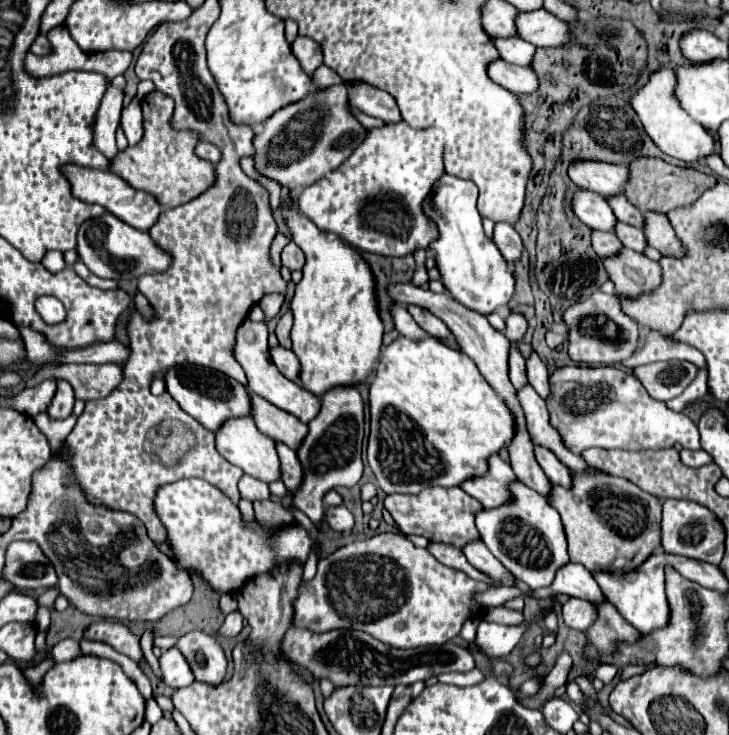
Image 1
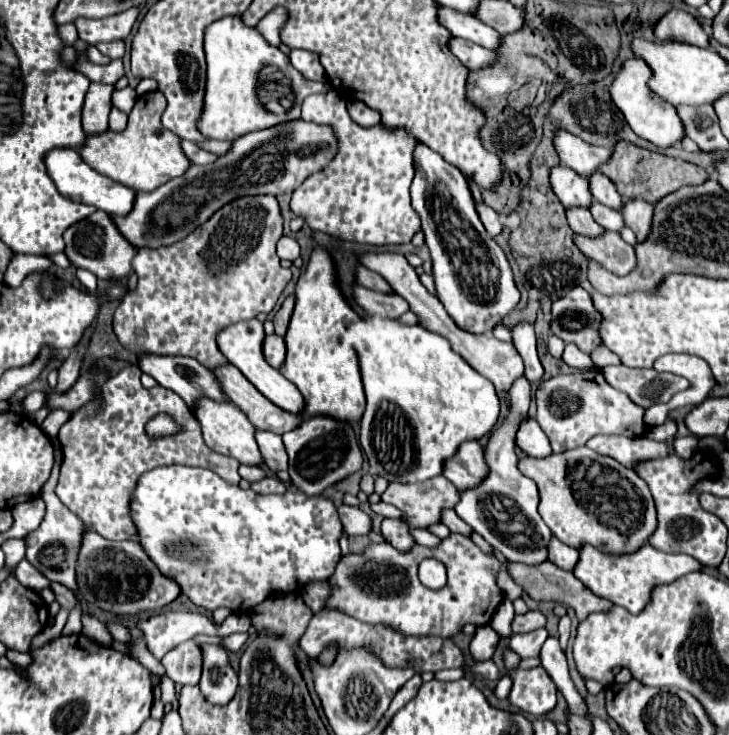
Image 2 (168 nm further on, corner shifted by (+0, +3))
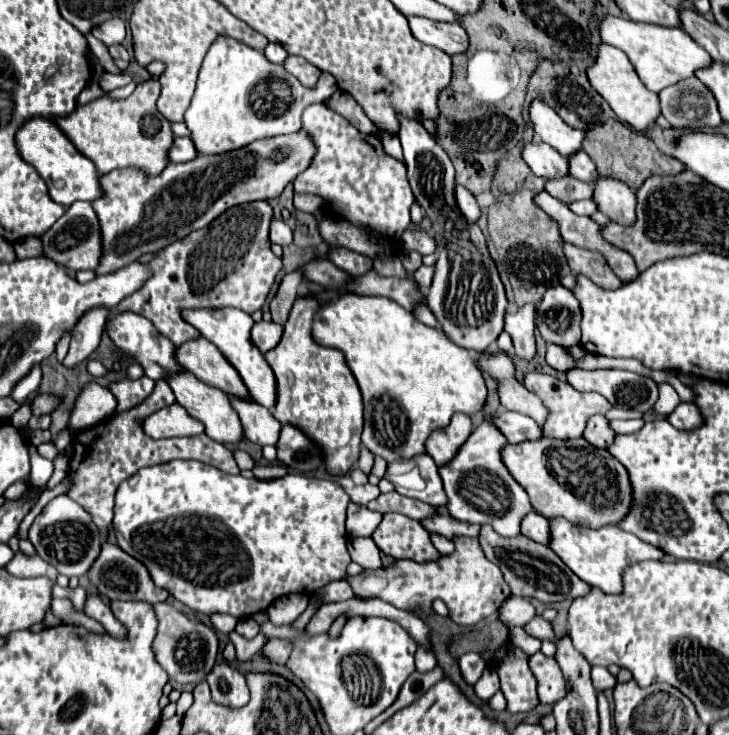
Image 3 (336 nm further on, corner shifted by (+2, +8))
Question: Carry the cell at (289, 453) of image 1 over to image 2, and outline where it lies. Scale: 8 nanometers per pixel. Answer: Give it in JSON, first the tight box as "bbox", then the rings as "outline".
{"bbox":[256,429,288,473],"outline":[[[258,429],[256,431],[256,443],[260,447],[262,459],[266,461],[266,465],[270,467],[272,473],[288,467],[288,455],[286,455],[286,449],[284,449],[284,443],[282,443],[280,435]]]}

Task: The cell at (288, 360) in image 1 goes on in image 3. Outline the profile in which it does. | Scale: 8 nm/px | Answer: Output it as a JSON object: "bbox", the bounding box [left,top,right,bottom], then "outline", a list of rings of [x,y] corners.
{"bbox":[252,320,282,354],"outline":[[[262,320],[262,322],[256,322],[252,328],[252,340],[262,354],[276,348],[280,342],[280,336],[282,336],[282,326],[274,324],[274,322]]]}

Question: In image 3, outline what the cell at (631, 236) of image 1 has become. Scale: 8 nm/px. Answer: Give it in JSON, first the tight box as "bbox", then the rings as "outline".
{"bbox":[568,200,598,216],"outline":[[[580,200],[576,204],[570,204],[568,206],[574,214],[580,214],[580,216],[592,216],[594,212],[598,212],[598,206],[594,200]]]}

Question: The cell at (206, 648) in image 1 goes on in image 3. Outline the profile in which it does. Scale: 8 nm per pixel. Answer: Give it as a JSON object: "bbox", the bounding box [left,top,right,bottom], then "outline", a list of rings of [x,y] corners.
{"bbox":[206,662,248,708],"outline":[[[228,662],[216,664],[206,676],[206,682],[212,690],[212,700],[230,708],[240,708],[248,702],[248,686],[244,674],[238,672]]]}

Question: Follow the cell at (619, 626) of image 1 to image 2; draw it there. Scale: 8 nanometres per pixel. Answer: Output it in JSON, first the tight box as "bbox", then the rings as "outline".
{"bbox":[506,561,612,621],"outline":[[[506,561],[506,571],[510,573],[512,581],[516,585],[522,587],[522,591],[534,599],[534,601],[558,601],[566,607],[572,607],[578,615],[578,619],[582,621],[586,615],[590,613],[598,613],[598,611],[610,611],[612,603],[608,599],[602,599],[598,595],[594,595],[582,581],[578,581],[574,577],[574,573],[566,573],[564,569],[558,569],[558,565],[554,565],[552,561],[544,561],[542,565],[518,565],[512,561]]]}

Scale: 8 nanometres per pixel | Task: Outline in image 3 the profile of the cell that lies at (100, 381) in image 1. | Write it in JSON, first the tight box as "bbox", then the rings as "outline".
{"bbox":[32,394,62,416],"outline":[[[36,394],[32,400],[32,414],[34,416],[52,414],[60,404],[62,404],[62,398],[56,394]]]}

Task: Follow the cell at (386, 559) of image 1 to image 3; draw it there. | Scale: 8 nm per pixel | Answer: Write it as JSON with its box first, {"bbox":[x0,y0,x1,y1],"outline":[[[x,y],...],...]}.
{"bbox":[346,536,510,626],"outline":[[[456,536],[454,552],[448,556],[440,556],[430,562],[414,562],[414,560],[394,560],[390,566],[382,566],[378,570],[362,570],[356,576],[346,576],[356,598],[380,598],[400,610],[414,612],[418,606],[424,616],[432,616],[432,602],[442,598],[450,608],[450,618],[460,626],[474,626],[480,620],[498,612],[502,602],[510,596],[510,588],[500,572],[500,568],[490,562],[478,538]]]}

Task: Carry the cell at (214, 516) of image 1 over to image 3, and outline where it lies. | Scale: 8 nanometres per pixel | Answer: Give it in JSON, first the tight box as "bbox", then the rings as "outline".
{"bbox":[114,460,350,618],"outline":[[[170,460],[156,466],[140,468],[132,478],[124,480],[116,492],[116,506],[114,506],[114,532],[118,538],[118,546],[124,548],[124,552],[132,554],[136,560],[144,562],[146,568],[150,568],[152,580],[166,588],[176,600],[184,602],[194,612],[202,614],[214,614],[224,612],[232,614],[236,618],[246,618],[250,614],[266,610],[276,598],[286,594],[312,594],[314,590],[326,586],[332,580],[342,580],[346,576],[346,566],[350,564],[350,556],[346,550],[346,506],[350,498],[342,490],[338,482],[332,480],[318,480],[318,478],[306,478],[302,474],[286,474],[276,480],[256,480],[256,478],[244,478],[244,476],[232,476],[226,474],[214,466],[208,466],[198,460]]]}

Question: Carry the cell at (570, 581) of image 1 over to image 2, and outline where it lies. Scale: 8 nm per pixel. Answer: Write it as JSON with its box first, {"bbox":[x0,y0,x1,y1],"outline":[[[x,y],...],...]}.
{"bbox":[548,537,578,571],"outline":[[[556,537],[550,539],[548,557],[550,557],[552,563],[556,563],[558,567],[562,567],[566,571],[572,571],[574,565],[578,563],[578,551],[570,545],[562,545],[562,541],[558,541]]]}

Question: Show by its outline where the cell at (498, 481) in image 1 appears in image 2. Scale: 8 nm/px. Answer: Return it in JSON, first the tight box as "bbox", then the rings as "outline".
{"bbox":[442,441,488,489],"outline":[[[464,441],[458,447],[458,453],[446,461],[442,475],[456,485],[456,489],[468,489],[478,485],[488,473],[484,461],[484,449],[478,441]]]}

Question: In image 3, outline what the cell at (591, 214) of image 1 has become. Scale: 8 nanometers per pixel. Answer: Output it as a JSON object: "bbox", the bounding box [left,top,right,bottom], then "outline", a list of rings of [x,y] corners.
{"bbox":[524,144,570,180],"outline":[[[528,144],[524,148],[524,160],[532,168],[532,172],[544,180],[558,180],[570,174],[568,158],[556,152],[548,144]]]}

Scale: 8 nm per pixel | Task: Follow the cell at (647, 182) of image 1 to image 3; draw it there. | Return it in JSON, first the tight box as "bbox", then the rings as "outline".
{"bbox":[582,120,686,190],"outline":[[[610,120],[608,124],[602,124],[600,128],[586,132],[586,140],[582,148],[598,166],[600,176],[620,180],[634,190],[640,188],[652,176],[676,176],[686,170],[686,166],[680,160],[660,152],[658,146],[650,138],[646,138],[642,132],[636,132],[618,120]]]}

